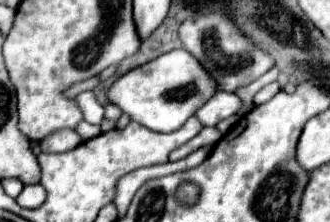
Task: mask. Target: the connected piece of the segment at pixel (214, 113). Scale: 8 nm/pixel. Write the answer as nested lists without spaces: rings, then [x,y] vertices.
[[[219,91],[209,99],[207,105],[203,105],[199,111],[195,111],[195,117],[205,127],[215,127],[219,121],[235,115],[239,109],[241,109],[241,101],[235,93]]]

